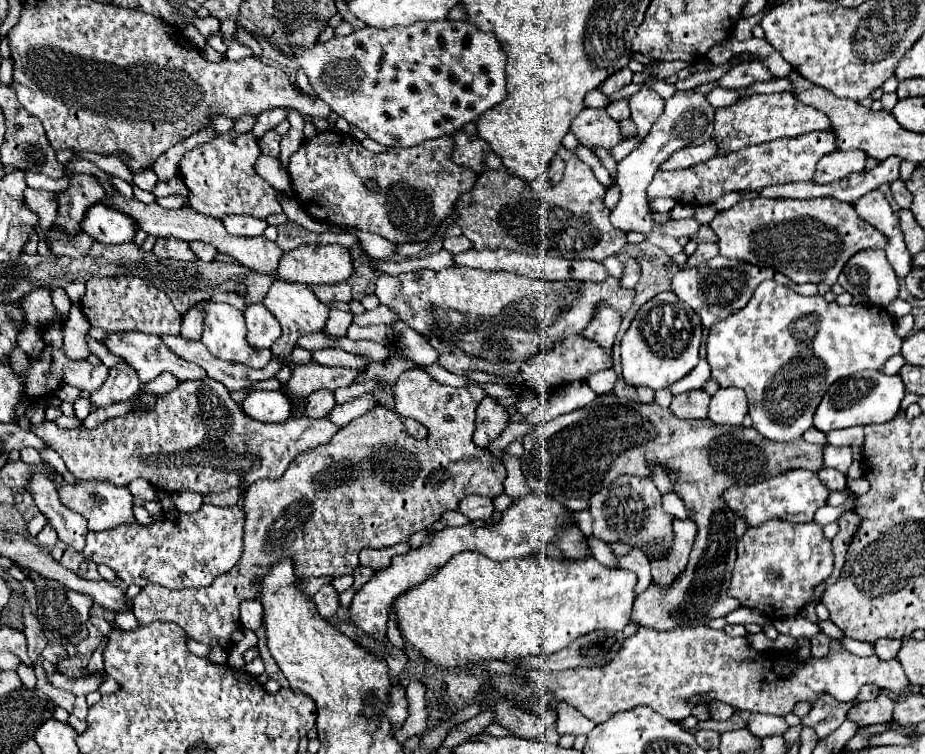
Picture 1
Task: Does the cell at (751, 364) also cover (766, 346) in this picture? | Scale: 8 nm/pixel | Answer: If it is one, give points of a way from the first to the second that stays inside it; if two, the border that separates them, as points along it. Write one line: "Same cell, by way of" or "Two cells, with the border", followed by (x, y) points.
Same cell, by way of (758, 356)

